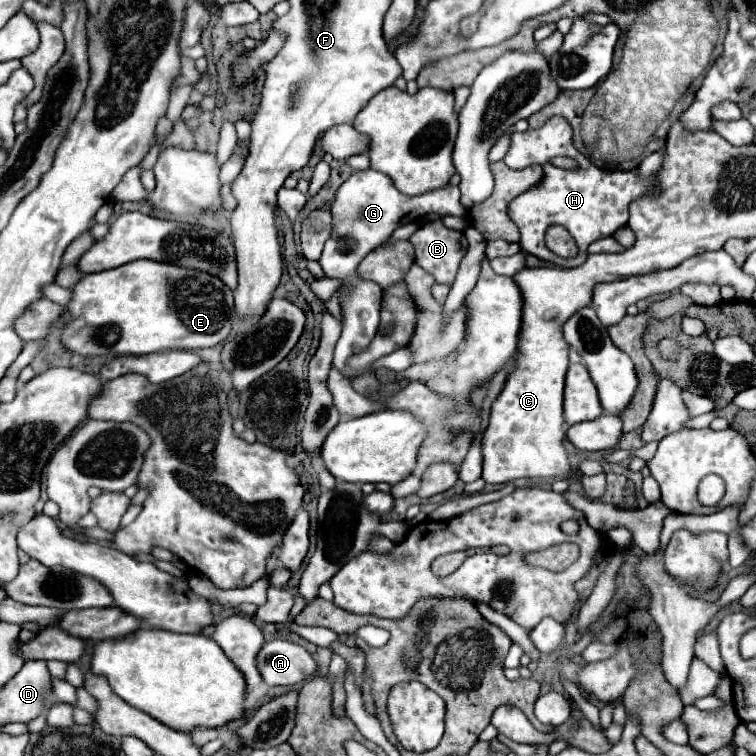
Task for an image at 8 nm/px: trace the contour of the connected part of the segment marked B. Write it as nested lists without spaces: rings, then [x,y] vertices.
[[[435,220],[423,224],[409,242],[415,248],[415,262],[433,274],[439,284],[451,286],[467,250],[465,234],[449,230],[441,220]]]

